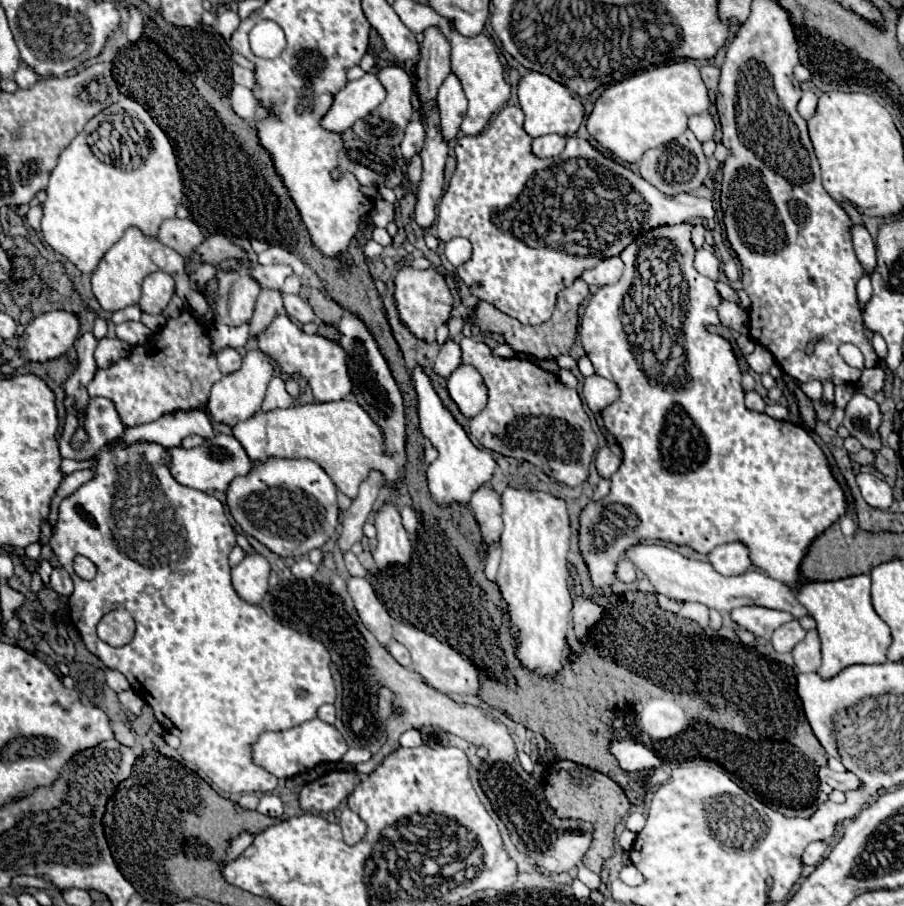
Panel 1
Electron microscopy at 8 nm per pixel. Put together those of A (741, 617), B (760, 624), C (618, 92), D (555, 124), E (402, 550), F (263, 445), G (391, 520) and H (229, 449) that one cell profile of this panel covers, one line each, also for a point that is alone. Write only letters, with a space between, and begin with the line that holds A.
A B
C
D
E G
F
H

